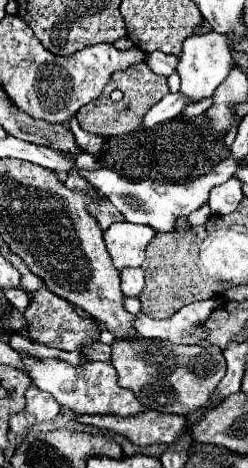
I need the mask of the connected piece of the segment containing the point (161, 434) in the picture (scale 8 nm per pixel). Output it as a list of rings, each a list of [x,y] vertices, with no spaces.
[[[144,410],[136,416],[78,416],[78,422],[92,424],[98,428],[106,428],[126,436],[136,446],[150,446],[150,444],[172,444],[186,426],[184,416],[164,414],[158,410]]]

